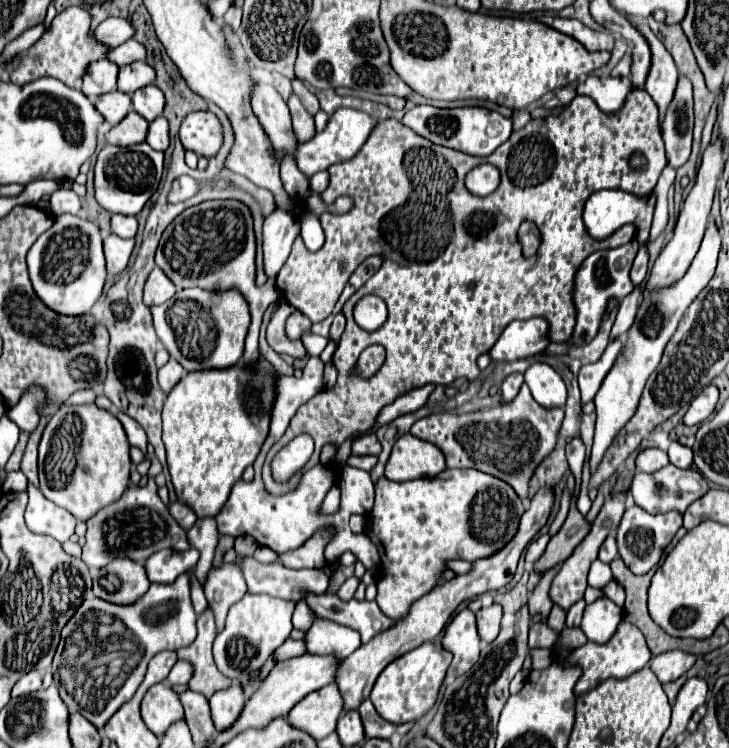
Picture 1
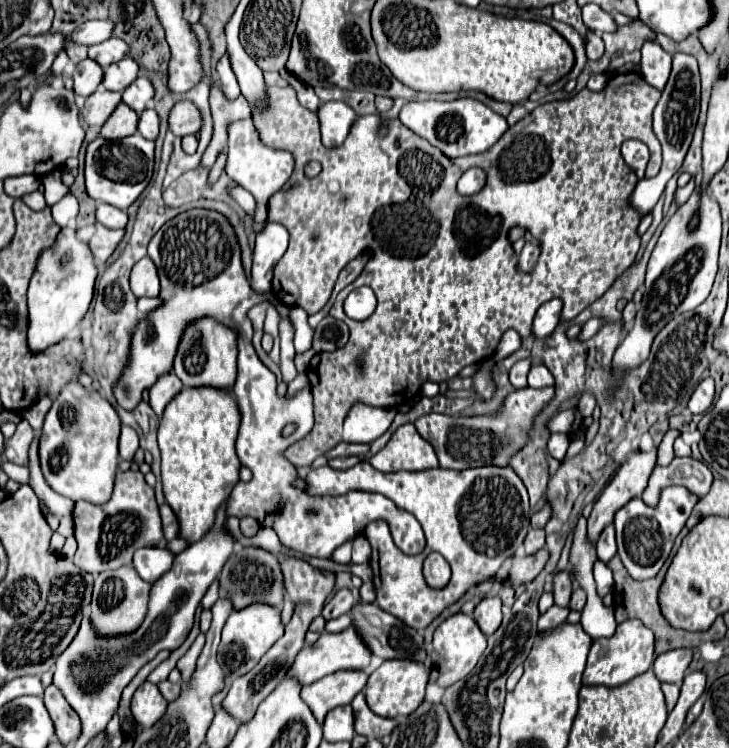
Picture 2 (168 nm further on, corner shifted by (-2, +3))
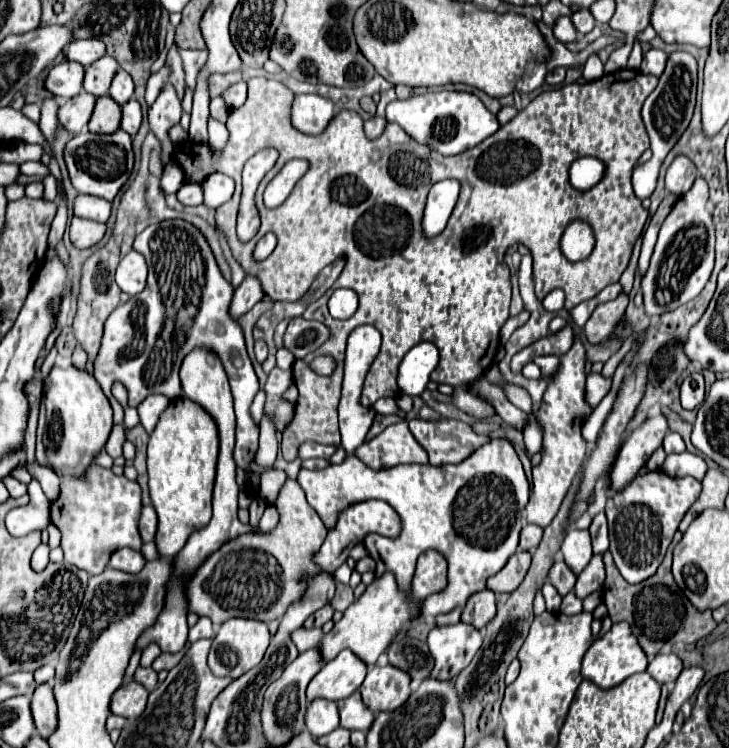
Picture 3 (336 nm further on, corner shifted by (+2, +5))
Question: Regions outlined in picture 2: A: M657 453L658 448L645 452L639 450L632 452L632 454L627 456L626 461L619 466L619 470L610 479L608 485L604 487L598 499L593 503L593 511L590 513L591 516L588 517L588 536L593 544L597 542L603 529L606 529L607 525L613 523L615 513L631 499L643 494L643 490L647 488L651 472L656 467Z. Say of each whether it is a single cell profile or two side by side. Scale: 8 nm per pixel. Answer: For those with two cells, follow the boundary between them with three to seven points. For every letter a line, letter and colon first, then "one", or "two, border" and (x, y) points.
A: one

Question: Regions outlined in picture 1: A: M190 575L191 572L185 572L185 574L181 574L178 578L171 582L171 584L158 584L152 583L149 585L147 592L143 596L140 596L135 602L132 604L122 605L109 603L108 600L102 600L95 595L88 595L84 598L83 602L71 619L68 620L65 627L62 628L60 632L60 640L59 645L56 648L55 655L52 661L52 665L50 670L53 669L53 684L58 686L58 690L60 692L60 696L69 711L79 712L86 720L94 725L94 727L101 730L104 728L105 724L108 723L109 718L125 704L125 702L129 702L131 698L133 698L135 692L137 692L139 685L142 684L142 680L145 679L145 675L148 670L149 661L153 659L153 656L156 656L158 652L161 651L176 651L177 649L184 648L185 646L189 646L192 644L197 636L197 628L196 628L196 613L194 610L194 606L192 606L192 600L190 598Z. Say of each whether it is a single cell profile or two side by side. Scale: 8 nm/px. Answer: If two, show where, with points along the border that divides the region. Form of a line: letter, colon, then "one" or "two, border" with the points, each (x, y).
A: one

